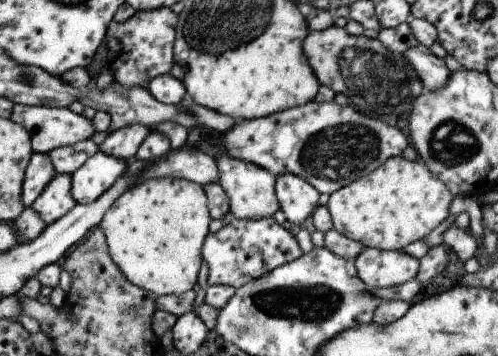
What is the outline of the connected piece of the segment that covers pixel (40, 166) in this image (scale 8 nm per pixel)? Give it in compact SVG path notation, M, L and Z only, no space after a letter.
M32 152L22 179L21 201L24 208L30 207L55 174L56 171L46 153Z

